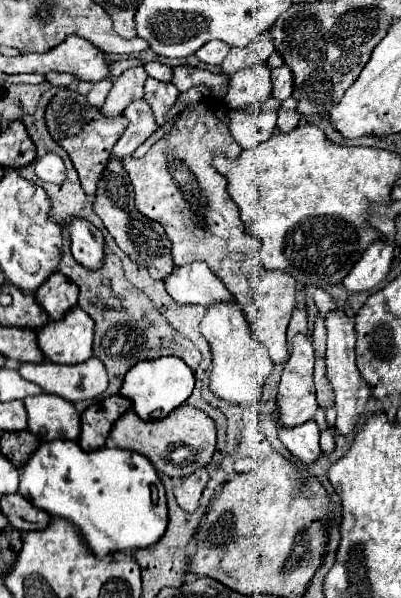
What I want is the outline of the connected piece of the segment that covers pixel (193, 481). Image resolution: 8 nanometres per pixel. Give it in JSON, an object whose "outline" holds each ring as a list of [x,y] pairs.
{"outline":[[[199,467],[189,477],[183,477],[181,481],[177,481],[175,483],[175,489],[173,489],[175,499],[177,499],[177,505],[183,511],[187,511],[187,513],[195,511],[195,507],[199,505],[199,497],[203,493],[205,485],[207,485],[207,481],[209,481],[209,473],[207,473],[205,467]]]}

